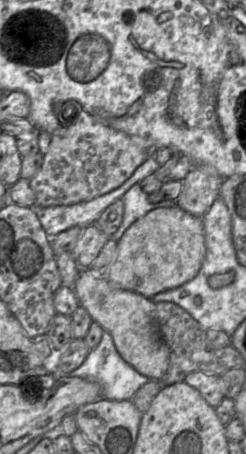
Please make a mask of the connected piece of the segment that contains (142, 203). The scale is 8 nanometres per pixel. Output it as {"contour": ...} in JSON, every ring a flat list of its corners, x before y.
{"contour":[[136,183,130,187,123,197,124,203,123,219,119,228,109,237,118,242,123,233,138,219,145,216,148,212,165,207,177,205,176,201,164,200,158,203,150,203,148,194,145,193,140,184]]}

